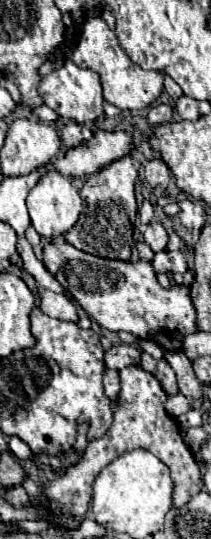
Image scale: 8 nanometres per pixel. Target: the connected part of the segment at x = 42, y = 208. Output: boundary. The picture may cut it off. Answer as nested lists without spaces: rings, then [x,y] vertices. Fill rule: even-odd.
[[[51,171],[41,177],[41,181],[39,181],[39,185],[35,185],[35,189],[31,189],[31,193],[27,197],[27,207],[29,207],[31,225],[35,227],[35,231],[41,237],[59,237],[59,235],[65,235],[77,223],[83,203],[81,203],[79,193],[71,185],[71,181],[67,181],[63,175],[59,175],[55,171]]]

